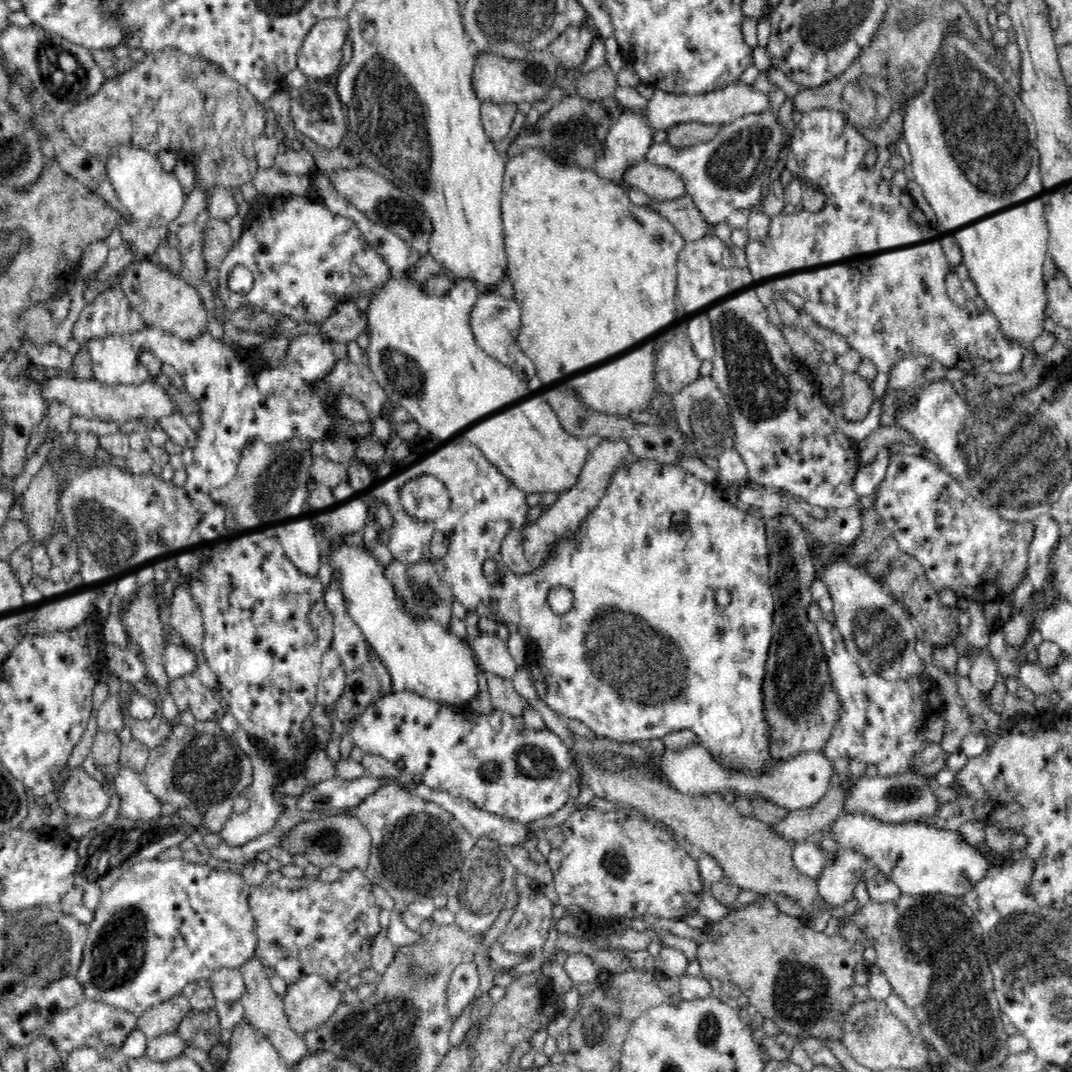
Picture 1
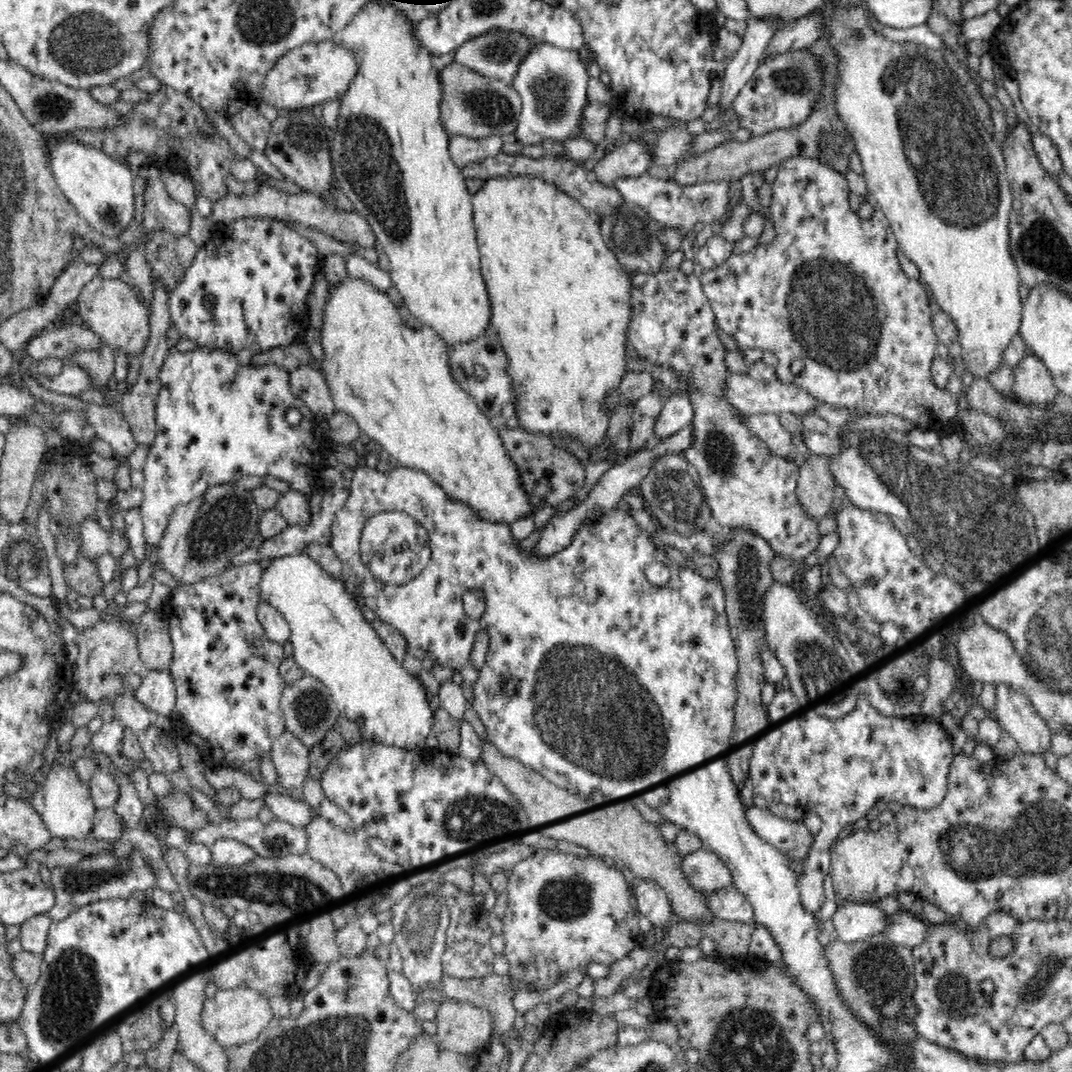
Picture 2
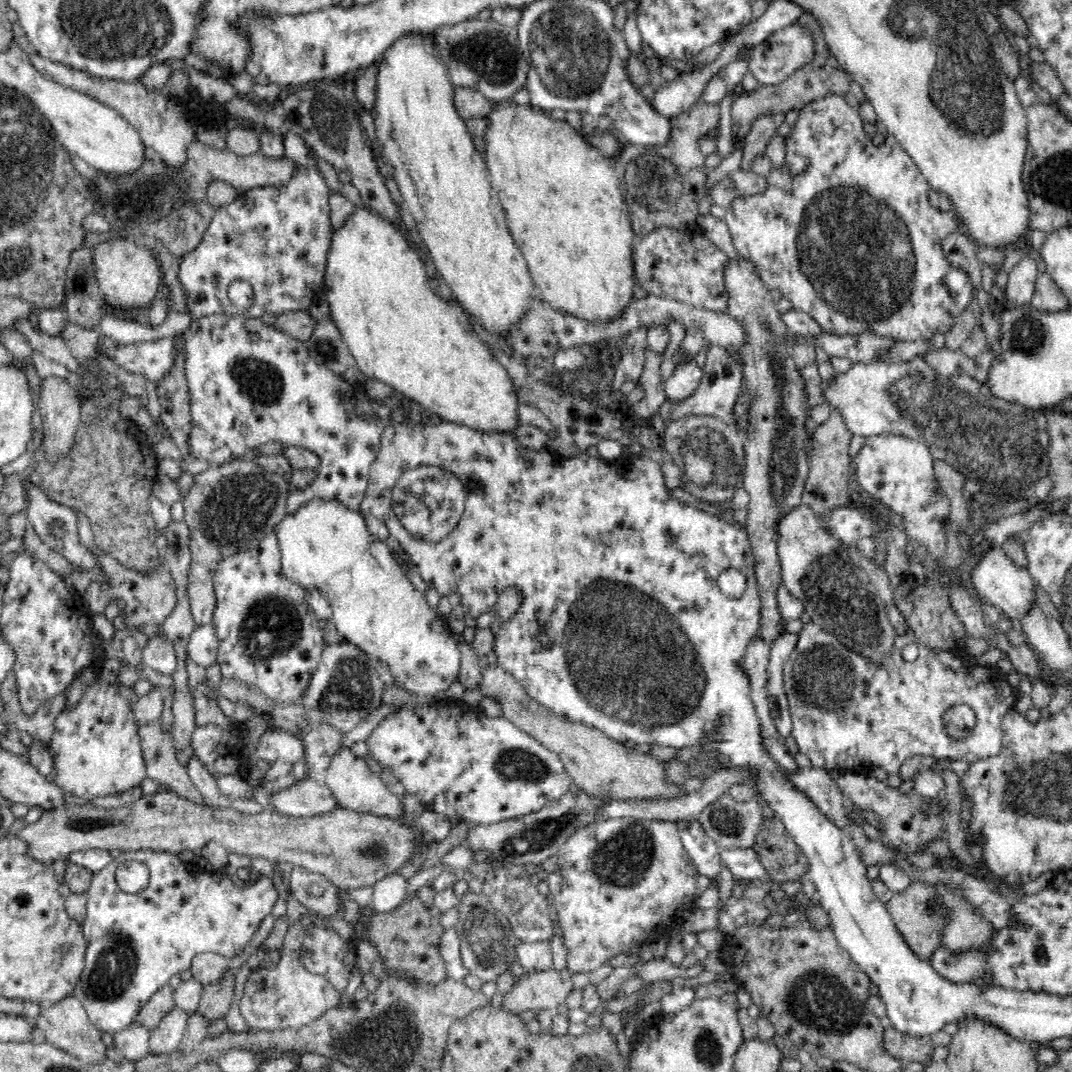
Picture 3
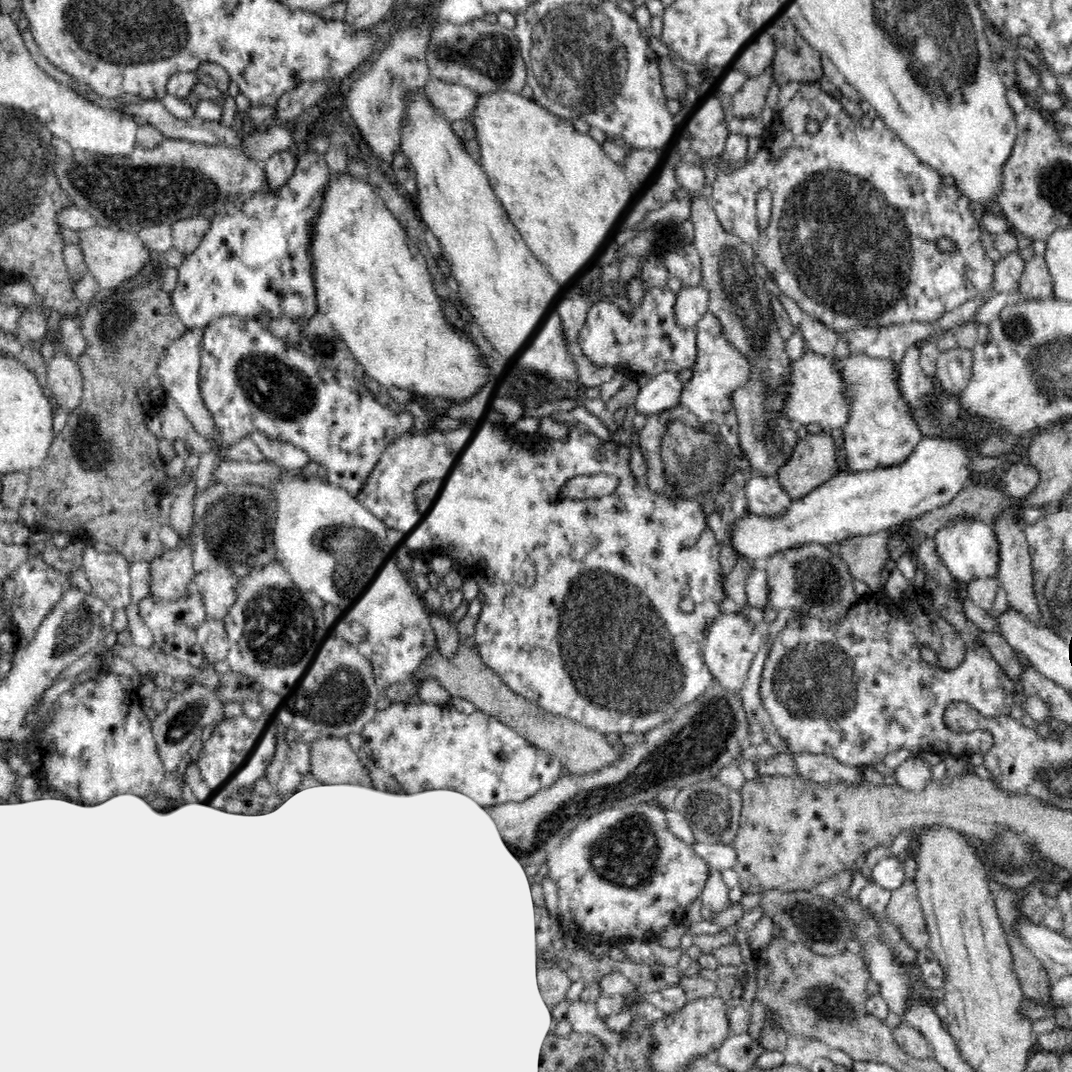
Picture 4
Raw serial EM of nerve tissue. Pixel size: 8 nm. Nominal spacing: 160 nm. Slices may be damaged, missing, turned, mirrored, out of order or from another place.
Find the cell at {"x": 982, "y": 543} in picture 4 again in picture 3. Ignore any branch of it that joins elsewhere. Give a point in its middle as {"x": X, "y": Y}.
{"x": 1004, "y": 586}

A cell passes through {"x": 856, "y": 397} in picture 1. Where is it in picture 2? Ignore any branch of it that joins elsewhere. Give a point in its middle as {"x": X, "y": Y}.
{"x": 815, "y": 487}

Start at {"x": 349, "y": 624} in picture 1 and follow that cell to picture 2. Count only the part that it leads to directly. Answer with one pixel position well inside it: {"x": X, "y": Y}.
{"x": 309, "y": 712}

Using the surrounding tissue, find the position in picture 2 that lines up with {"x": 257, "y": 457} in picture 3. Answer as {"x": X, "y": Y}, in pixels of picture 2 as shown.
{"x": 224, "y": 491}

